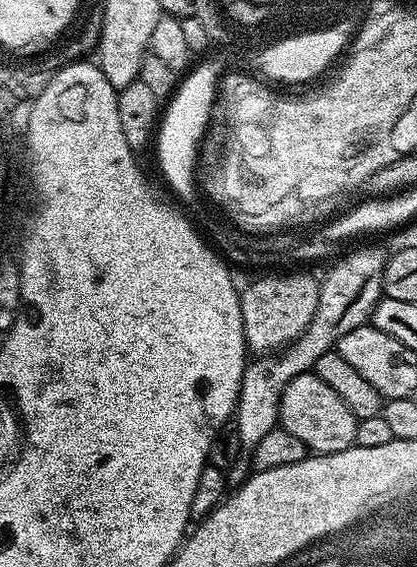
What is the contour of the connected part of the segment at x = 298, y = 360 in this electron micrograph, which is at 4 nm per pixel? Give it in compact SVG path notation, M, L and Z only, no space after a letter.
M380 247L346 253L327 266L328 274L320 281L318 311L314 311L310 327L302 331L300 338L289 343L285 349L271 355L257 356L252 359L256 361L249 360L245 364L234 414L241 450L252 450L265 437L266 431L277 428L280 396L282 391L286 391L286 383L290 383L290 379L309 372L315 366L318 355L326 355L326 351L333 348L336 341L346 335L346 331L354 331L354 327L369 324L374 307L384 291L386 254Z

